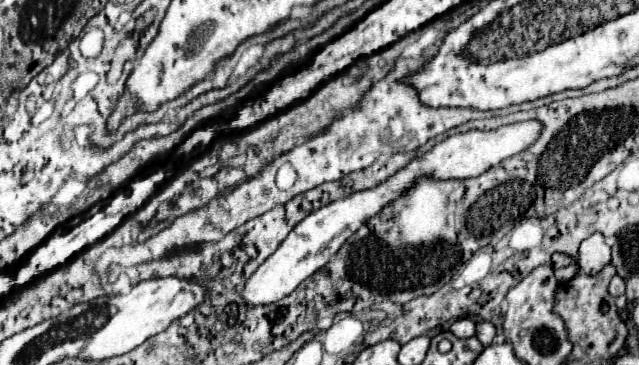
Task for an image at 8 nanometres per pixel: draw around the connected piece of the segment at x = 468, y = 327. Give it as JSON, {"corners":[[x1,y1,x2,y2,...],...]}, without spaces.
{"corners":[[458,319,458,321,454,321,452,323,452,327,450,327,450,331,456,335,456,337,460,337,460,339,466,339,466,337,472,337,474,333,476,333,476,323,472,321,472,319]]}

